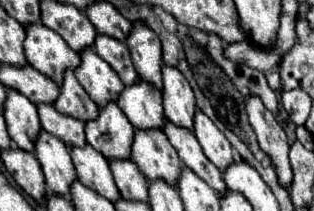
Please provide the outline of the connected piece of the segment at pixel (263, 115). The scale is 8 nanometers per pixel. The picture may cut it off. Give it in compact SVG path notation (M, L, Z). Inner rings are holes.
M257 95L245 97L249 123L257 133L257 141L261 149L271 157L273 165L277 167L277 177L283 187L289 187L293 181L293 171L289 165L289 143L287 135L277 123L275 115L263 105L263 101Z

